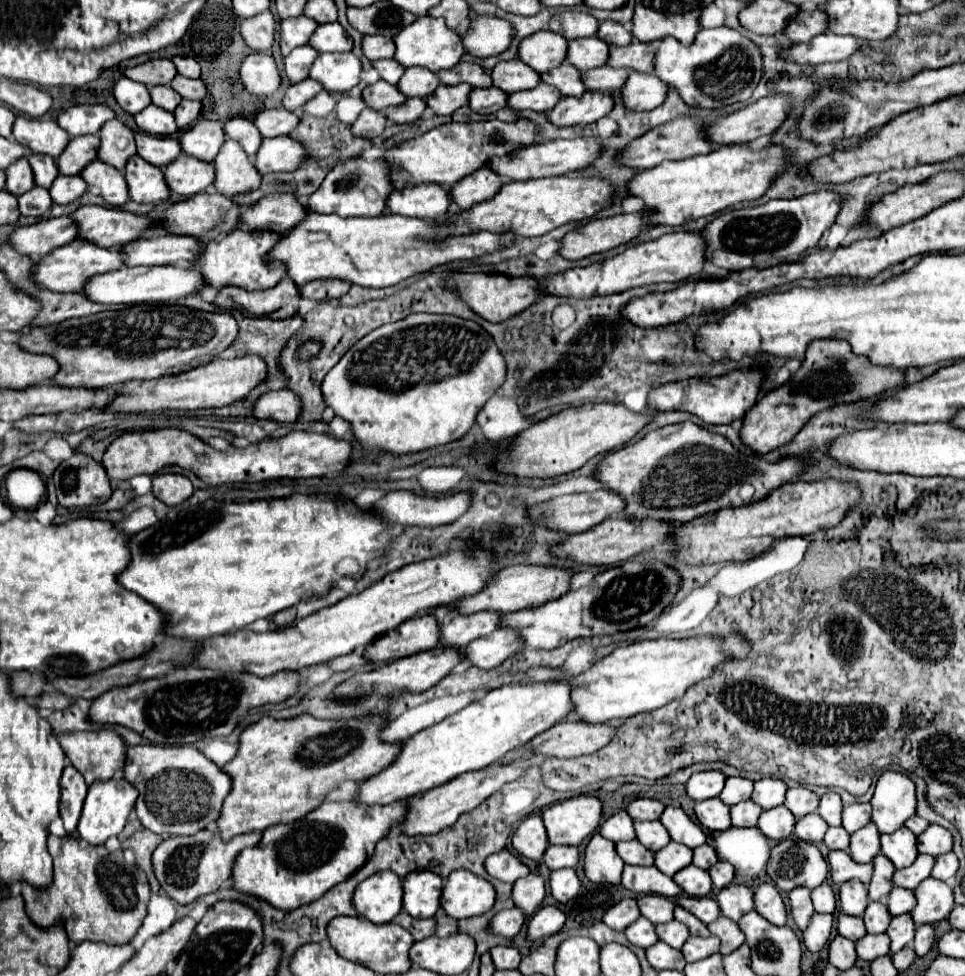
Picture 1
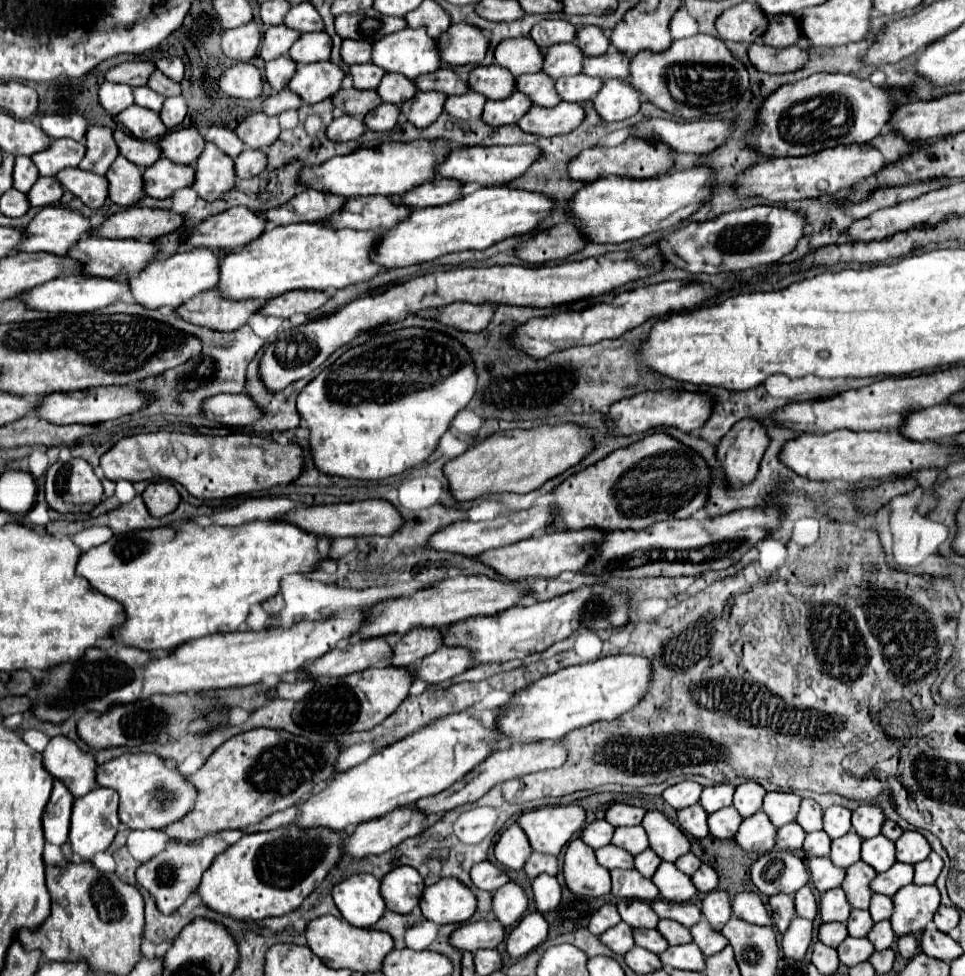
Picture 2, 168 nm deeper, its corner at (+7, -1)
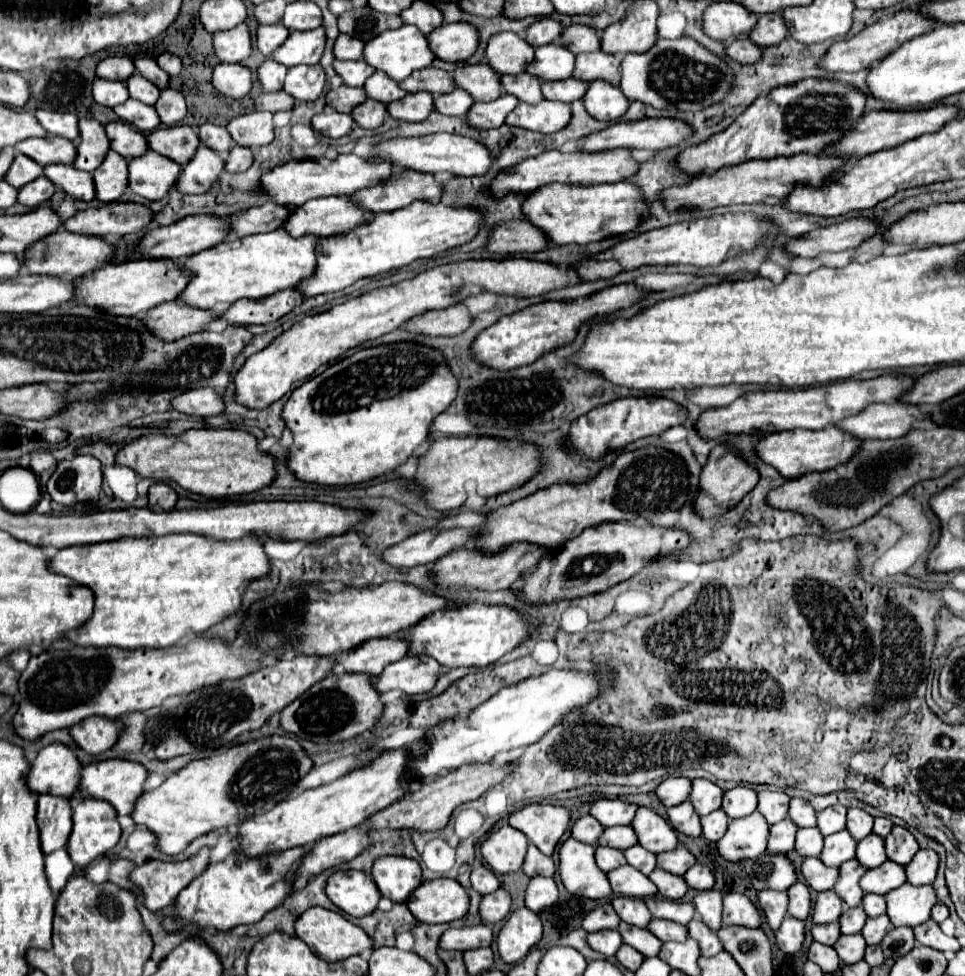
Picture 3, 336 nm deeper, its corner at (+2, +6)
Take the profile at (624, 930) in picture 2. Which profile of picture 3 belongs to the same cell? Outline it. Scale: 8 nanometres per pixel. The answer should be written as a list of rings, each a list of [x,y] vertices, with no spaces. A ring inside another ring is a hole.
[[[600,930],[600,932],[588,934],[586,936],[586,944],[592,950],[596,950],[596,952],[600,952],[600,954],[610,958],[610,956],[616,954],[618,946],[622,946],[622,938],[620,938],[618,930]]]

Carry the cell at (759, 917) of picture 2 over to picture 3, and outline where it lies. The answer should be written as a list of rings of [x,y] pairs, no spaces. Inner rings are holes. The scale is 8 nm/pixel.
[[[724,894],[724,912],[722,926],[746,926],[758,928],[762,922],[762,914],[754,902],[750,902],[744,894]]]

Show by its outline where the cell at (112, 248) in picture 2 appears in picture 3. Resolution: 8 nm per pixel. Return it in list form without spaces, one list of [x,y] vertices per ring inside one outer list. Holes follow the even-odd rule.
[[[60,228],[58,232],[52,232],[44,240],[38,240],[38,244],[26,248],[26,252],[22,256],[26,256],[26,260],[22,260],[22,264],[28,268],[30,274],[46,274],[46,276],[72,274],[74,278],[78,278],[78,276],[84,276],[86,272],[106,266],[108,258],[114,256],[114,246],[104,242],[102,238],[72,234],[72,232],[66,232]]]

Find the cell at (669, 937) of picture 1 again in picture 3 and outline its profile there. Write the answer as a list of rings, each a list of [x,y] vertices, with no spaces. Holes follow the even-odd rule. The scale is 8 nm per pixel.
[[[620,922],[618,932],[622,936],[622,942],[632,946],[634,950],[642,952],[642,956],[658,956],[662,942],[658,942],[658,938],[654,934],[650,934],[646,928],[634,928],[630,924]]]

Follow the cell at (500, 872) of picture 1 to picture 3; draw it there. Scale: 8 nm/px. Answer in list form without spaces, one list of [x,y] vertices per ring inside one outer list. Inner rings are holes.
[[[482,864],[474,866],[474,870],[472,870],[472,874],[470,874],[470,882],[472,882],[472,888],[474,888],[480,896],[492,894],[492,892],[498,890],[498,886],[500,886],[496,874],[494,874],[490,868],[482,866]]]

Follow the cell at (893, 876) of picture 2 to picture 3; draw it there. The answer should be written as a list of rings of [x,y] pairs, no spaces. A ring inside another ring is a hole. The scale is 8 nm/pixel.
[[[886,860],[882,866],[878,866],[874,870],[868,870],[860,878],[860,886],[866,894],[886,894],[904,882],[906,882],[904,866],[894,864],[890,860]]]

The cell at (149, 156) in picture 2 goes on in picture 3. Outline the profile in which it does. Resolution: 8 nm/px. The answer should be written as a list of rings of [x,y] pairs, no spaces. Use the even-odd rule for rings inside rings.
[[[108,122],[104,130],[110,140],[110,148],[124,158],[136,158],[148,150],[146,136],[124,122]]]

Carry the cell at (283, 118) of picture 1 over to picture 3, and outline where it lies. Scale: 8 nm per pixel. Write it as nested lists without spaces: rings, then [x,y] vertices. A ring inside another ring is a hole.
[[[250,112],[236,116],[228,122],[226,130],[230,132],[232,140],[244,148],[260,148],[274,140],[272,128],[272,112]]]

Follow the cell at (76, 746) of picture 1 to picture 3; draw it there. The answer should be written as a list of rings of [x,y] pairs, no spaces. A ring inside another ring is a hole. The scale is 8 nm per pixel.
[[[50,744],[38,752],[26,784],[30,792],[70,798],[80,782],[82,766],[74,752],[64,744]]]

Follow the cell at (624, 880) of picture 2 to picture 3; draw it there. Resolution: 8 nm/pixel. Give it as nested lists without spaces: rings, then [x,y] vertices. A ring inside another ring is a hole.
[[[628,864],[622,868],[614,868],[614,872],[608,872],[606,876],[612,886],[612,892],[620,894],[620,896],[646,898],[646,896],[654,896],[658,892],[658,888],[650,882],[648,876],[644,876],[636,868],[630,868]]]

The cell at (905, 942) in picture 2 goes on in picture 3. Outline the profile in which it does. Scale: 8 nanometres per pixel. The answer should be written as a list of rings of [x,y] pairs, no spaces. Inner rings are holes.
[[[890,928],[880,942],[880,948],[886,958],[898,960],[900,956],[908,954],[914,948],[914,934],[912,928]]]

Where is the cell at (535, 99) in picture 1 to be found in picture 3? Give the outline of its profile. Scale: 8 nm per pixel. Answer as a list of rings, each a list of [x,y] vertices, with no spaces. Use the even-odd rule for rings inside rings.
[[[502,94],[494,102],[472,104],[466,114],[466,120],[470,120],[474,128],[498,128],[504,124],[504,118],[516,108],[516,104],[518,100],[514,100],[514,96]]]

